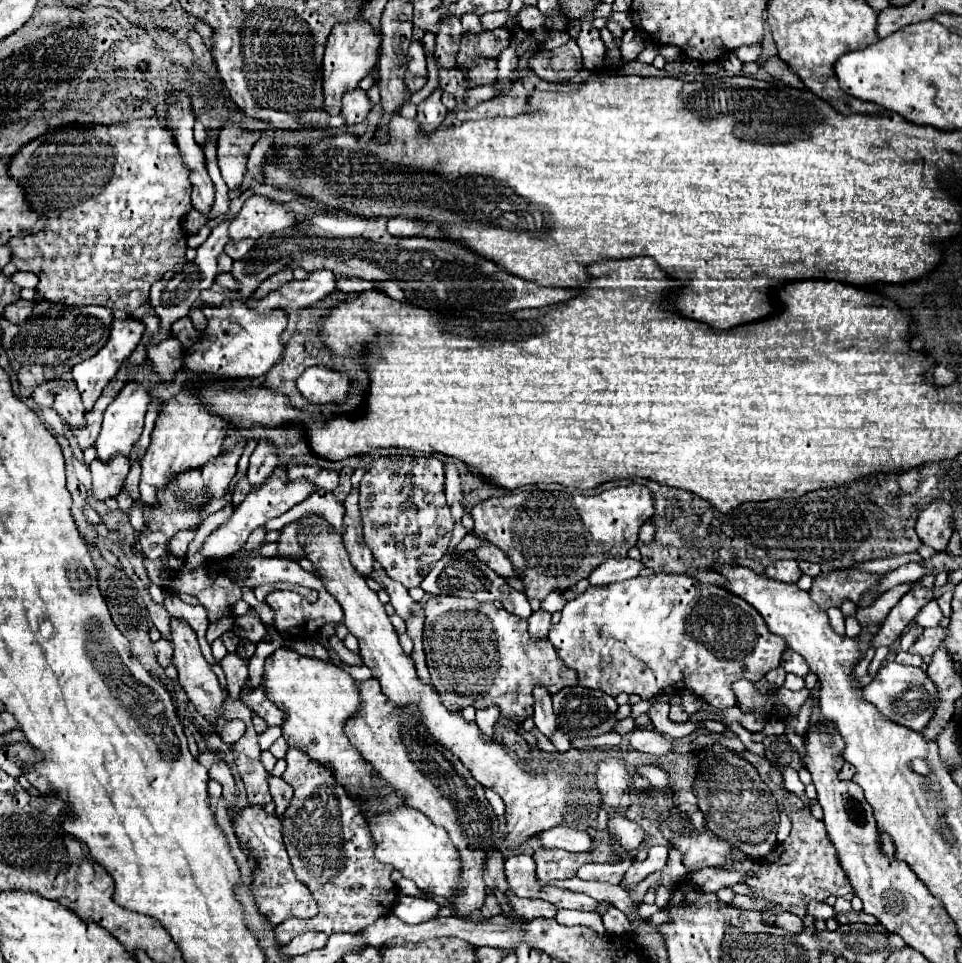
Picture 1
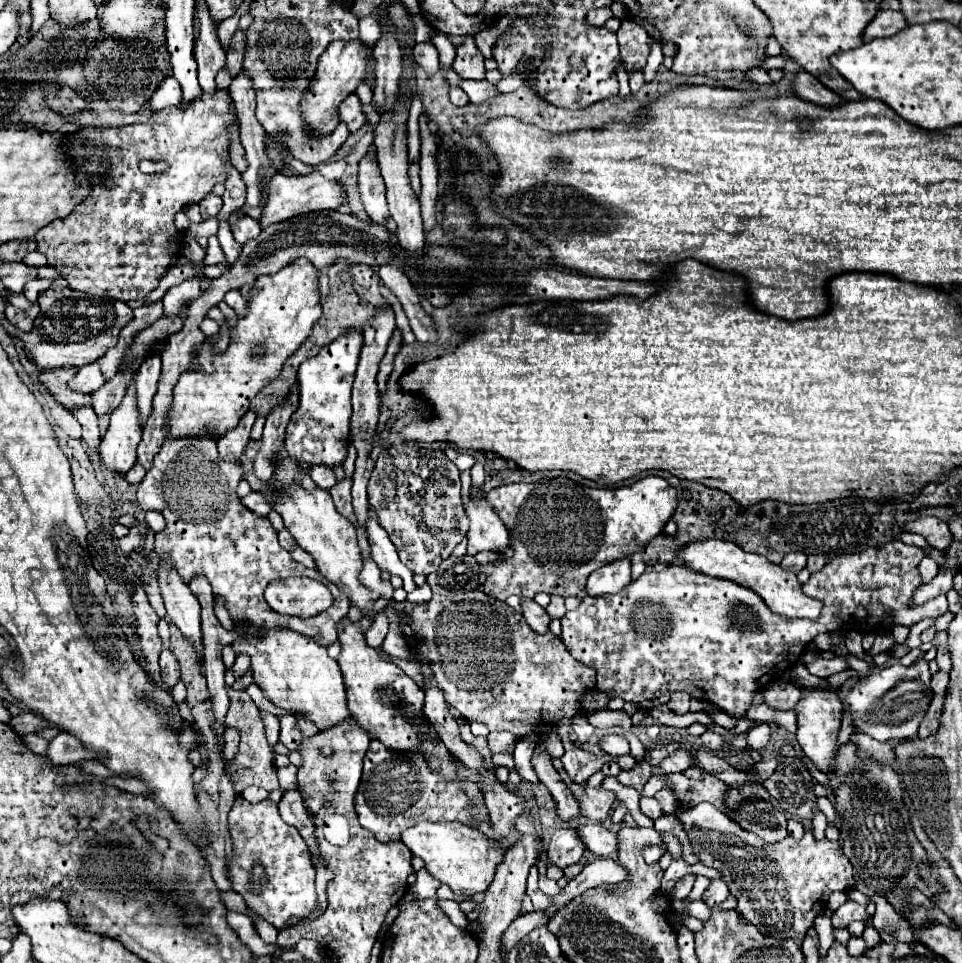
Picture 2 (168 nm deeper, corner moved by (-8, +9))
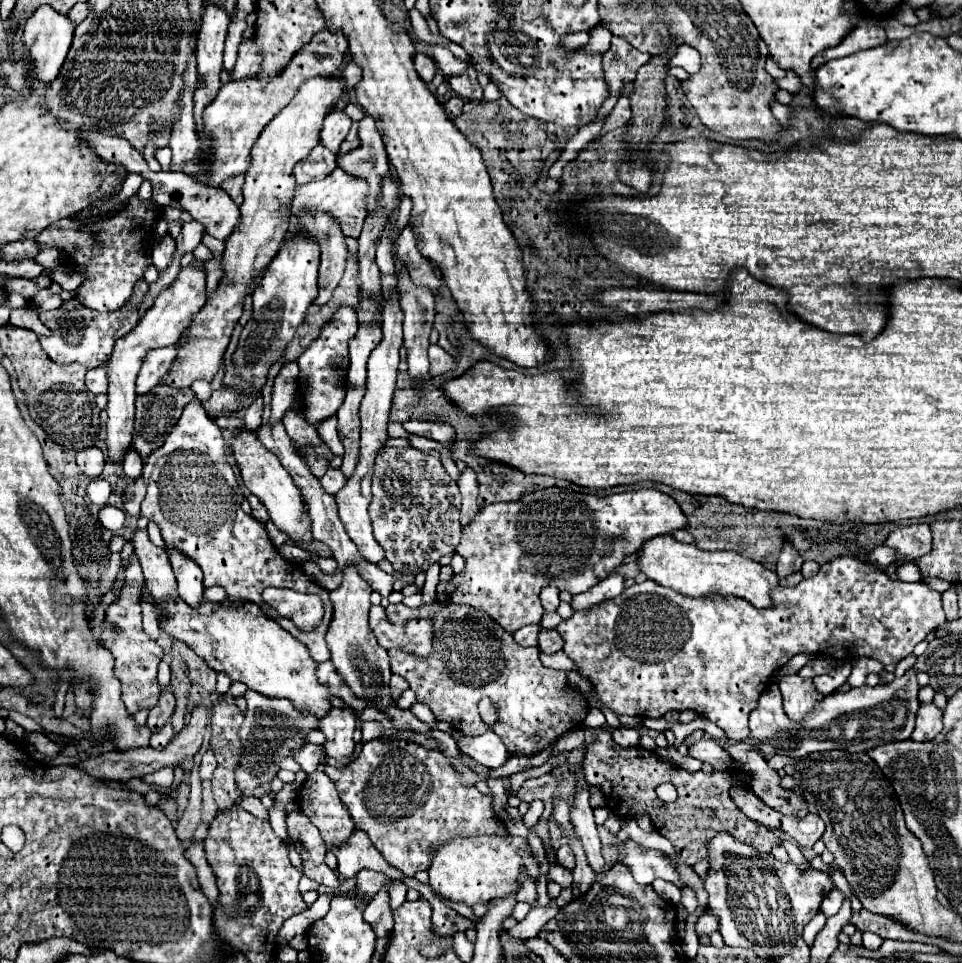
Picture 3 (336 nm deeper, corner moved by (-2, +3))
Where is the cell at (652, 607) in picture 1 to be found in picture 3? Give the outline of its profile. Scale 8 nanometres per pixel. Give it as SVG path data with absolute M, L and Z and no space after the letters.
M838 557L838 559L832 559L832 561L828 561L826 565L820 567L820 573L818 575L800 581L796 587L782 587L780 585L772 590L770 596L773 601L770 609L756 609L748 601L738 599L738 597L732 597L732 595L728 595L728 597L720 597L720 595L684 597L678 591L672 591L672 589L662 587L662 585L658 585L658 583L654 583L654 581L648 579L644 583L636 583L636 585L624 589L622 595L618 595L614 599L608 599L608 601L604 601L600 605L590 607L588 611L574 613L570 619L566 619L566 621L560 623L558 633L566 641L564 643L564 653L576 663L576 667L584 675L588 675L588 679L596 687L596 697L608 709L612 709L614 713L618 713L618 715L640 715L640 717L664 717L668 711L686 711L686 709L690 709L690 711L696 711L698 715L710 719L720 729L724 729L724 733L726 733L728 739L732 739L732 741L744 741L750 735L748 715L756 709L758 699L760 699L760 695L764 691L764 685L770 685L770 681L776 675L776 671L782 669L794 655L798 655L798 653L830 655L830 657L834 657L838 661L842 661L842 659L852 661L852 659L858 659L858 657L870 657L870 659L880 661L882 665L890 665L890 663L898 663L900 659L908 657L912 653L912 649L920 641L924 641L924 637L930 631L934 631L934 629L938 629L940 625L946 623L946 615L944 615L944 609L942 609L942 597L940 597L940 593L932 591L924 583L892 581L886 575L886 571L874 569L872 565L868 565L864 561L858 561L856 557Z

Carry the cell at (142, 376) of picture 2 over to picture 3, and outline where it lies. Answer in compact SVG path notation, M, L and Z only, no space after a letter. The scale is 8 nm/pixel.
M178 345L148 351L148 357L144 357L142 369L136 379L136 393L138 395L148 393L152 387L156 387L156 383L160 383L164 379L172 361L176 359L176 351L178 351Z

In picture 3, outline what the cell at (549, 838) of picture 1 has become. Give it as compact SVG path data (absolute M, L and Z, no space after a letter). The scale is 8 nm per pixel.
M628 841L628 843L620 843L618 847L622 847L626 851L626 855L622 857L622 861L630 867L634 879L640 885L652 885L654 879L664 879L672 885L676 885L678 889L684 889L686 883L680 879L674 863L660 851L644 851L638 843Z

